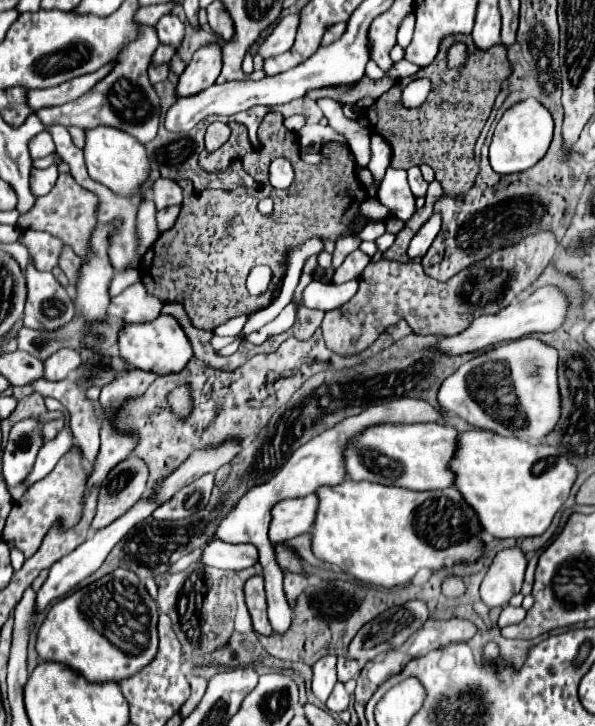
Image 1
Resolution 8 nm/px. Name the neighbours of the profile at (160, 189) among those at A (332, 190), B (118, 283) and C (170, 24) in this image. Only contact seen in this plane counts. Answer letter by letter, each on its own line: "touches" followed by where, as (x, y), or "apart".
A: touches (182, 192)
B: apart
C: apart

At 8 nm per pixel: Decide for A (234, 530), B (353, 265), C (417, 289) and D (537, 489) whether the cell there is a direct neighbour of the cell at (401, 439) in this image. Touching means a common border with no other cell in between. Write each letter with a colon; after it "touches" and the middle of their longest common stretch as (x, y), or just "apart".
A: touches (380, 424)
B: apart
C: apart
D: touches (453, 459)

